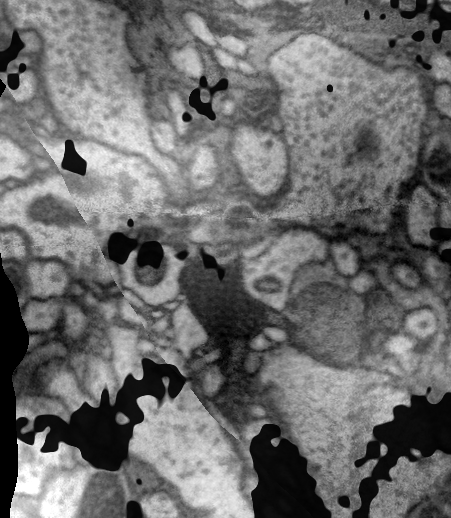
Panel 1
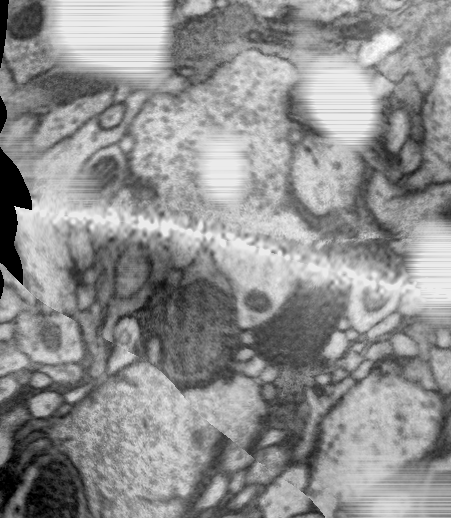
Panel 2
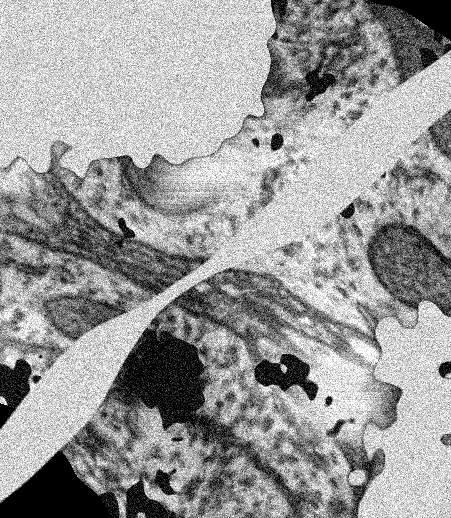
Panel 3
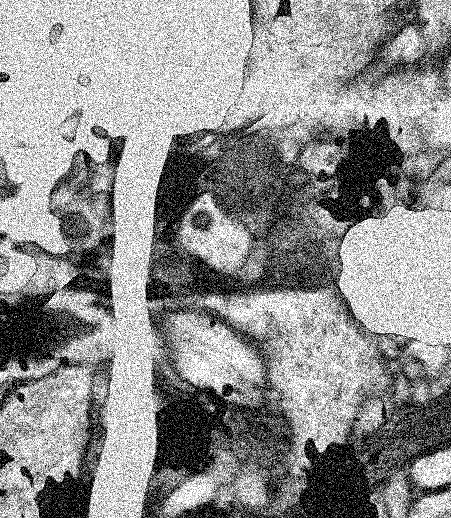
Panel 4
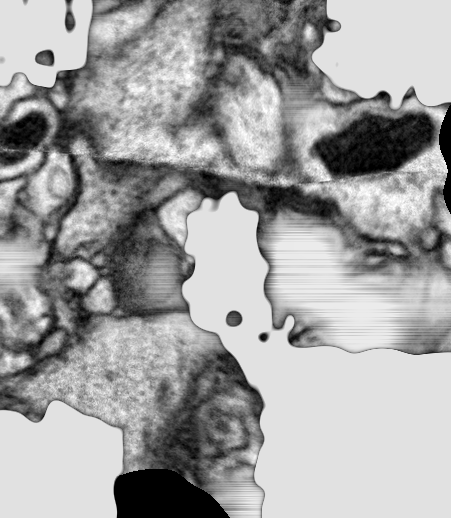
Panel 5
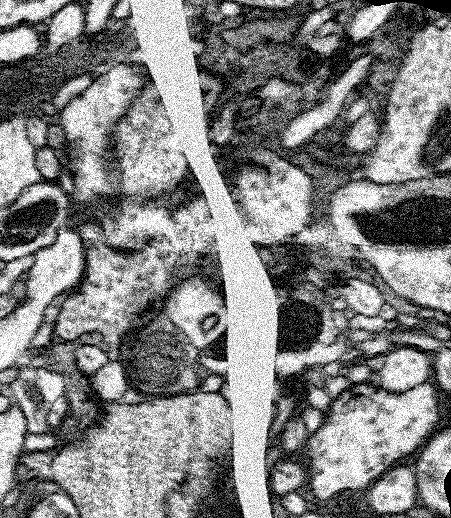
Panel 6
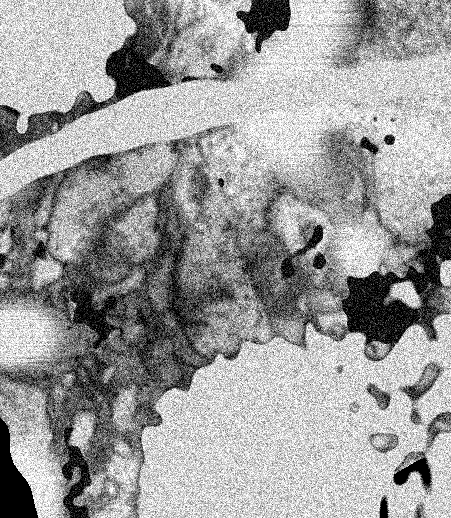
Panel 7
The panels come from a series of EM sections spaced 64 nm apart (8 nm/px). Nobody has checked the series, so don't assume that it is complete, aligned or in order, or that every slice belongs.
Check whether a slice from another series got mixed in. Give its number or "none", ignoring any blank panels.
3

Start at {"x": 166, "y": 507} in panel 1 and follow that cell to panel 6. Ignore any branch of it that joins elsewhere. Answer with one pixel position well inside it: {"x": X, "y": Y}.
{"x": 394, "y": 493}

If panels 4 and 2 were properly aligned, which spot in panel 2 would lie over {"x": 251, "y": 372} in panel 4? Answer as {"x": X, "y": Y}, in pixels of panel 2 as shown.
{"x": 306, "y": 162}

